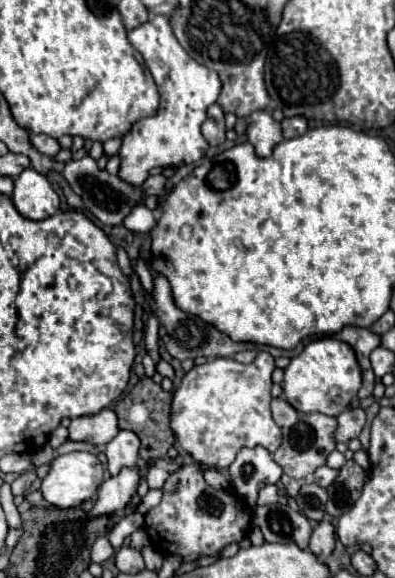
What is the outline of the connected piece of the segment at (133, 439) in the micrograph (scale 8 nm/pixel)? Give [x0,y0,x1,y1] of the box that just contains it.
[105,430,139,476]

